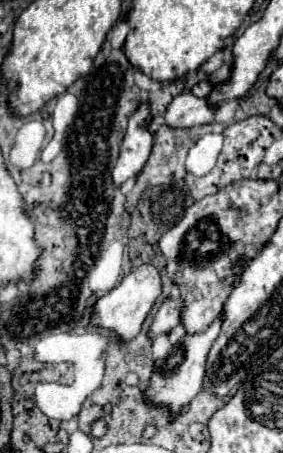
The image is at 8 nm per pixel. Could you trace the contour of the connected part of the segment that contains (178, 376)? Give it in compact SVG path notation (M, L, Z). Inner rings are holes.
M218 313L218 317L212 321L212 325L204 333L184 335L182 341L178 345L174 345L174 349L168 353L166 359L156 359L156 375L152 375L150 389L146 391L150 401L154 401L156 405L166 405L166 407L170 407L172 413L178 413L180 409L184 409L190 403L192 397L196 397L196 393L202 389L204 369L206 369L206 359L208 359L210 347L220 333L220 321L224 321L224 313ZM170 357L178 359L178 363L172 369L168 369Z

